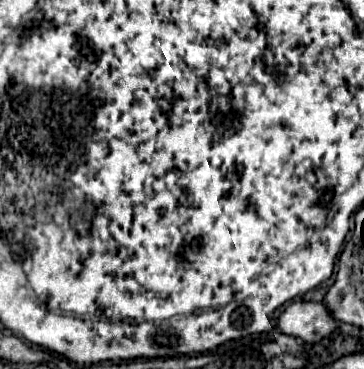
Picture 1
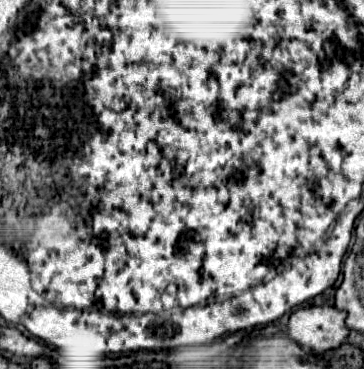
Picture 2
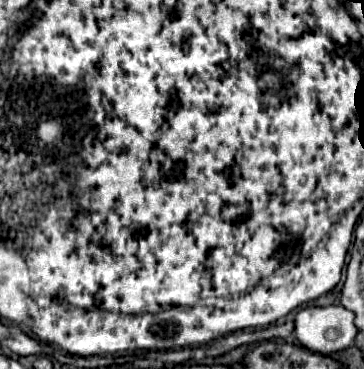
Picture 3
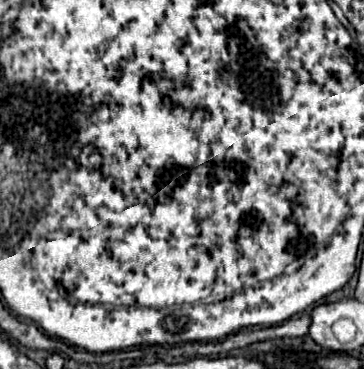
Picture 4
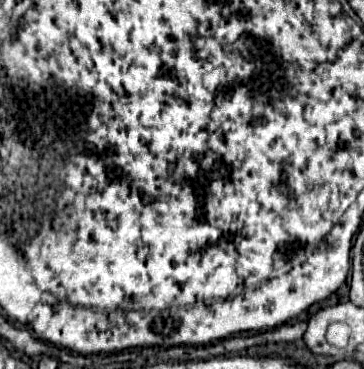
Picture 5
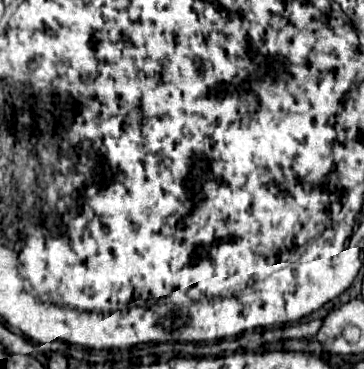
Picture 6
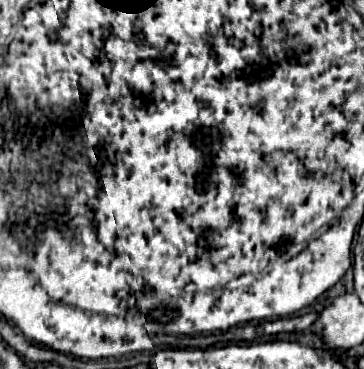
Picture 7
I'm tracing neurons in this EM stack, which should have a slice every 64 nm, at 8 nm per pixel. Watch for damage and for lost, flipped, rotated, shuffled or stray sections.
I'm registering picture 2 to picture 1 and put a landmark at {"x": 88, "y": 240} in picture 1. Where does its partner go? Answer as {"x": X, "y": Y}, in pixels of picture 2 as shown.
{"x": 85, "y": 233}

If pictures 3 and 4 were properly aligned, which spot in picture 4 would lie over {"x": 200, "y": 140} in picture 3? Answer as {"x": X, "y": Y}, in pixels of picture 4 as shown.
{"x": 190, "y": 144}

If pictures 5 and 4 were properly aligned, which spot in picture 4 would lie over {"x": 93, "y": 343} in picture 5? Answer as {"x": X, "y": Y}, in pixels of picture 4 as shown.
{"x": 103, "y": 339}

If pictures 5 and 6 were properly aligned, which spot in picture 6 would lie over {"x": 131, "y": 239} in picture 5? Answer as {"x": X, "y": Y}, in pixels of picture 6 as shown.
{"x": 122, "y": 241}

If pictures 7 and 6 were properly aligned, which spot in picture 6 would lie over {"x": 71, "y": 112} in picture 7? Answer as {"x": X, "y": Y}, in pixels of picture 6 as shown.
{"x": 60, "y": 106}

